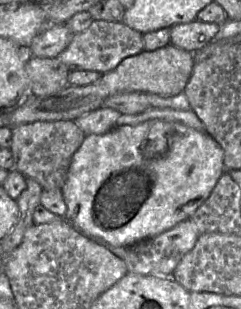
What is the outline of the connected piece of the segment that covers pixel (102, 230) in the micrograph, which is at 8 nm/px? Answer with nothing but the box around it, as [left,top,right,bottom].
[61,119,224,246]

